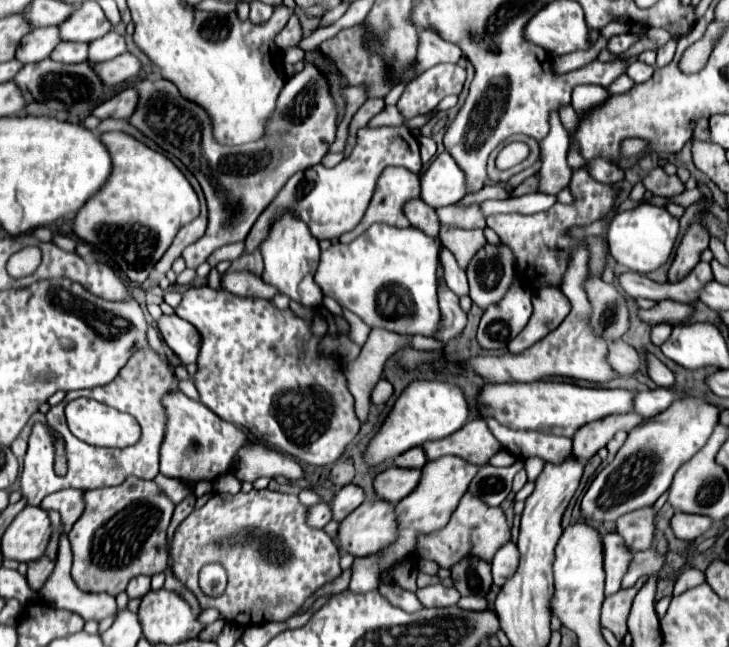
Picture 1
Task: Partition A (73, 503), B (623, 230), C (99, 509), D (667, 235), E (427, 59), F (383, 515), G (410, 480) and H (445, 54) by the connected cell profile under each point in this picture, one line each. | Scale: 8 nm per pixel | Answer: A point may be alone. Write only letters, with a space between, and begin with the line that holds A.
A
B D
C
E H
F
G

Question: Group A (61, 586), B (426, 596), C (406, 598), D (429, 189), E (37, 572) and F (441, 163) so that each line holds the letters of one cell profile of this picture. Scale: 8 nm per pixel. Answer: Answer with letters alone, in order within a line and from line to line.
A
B
C
D F
E

